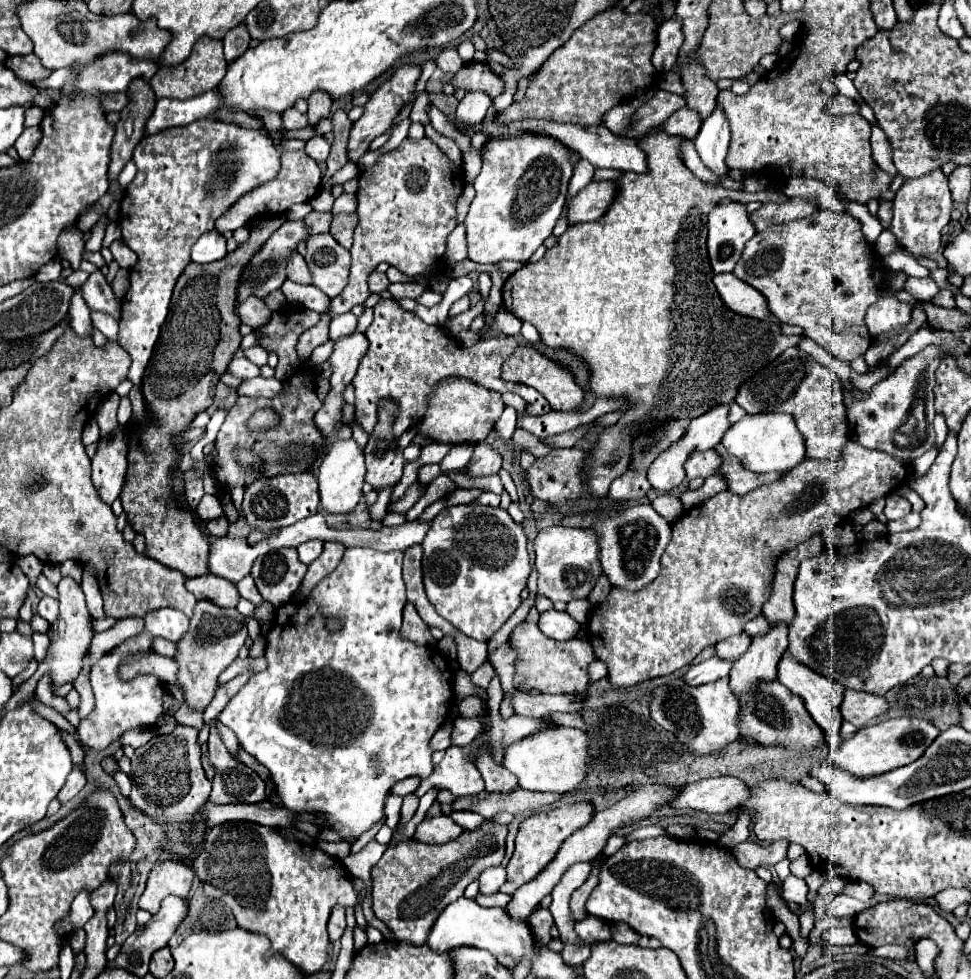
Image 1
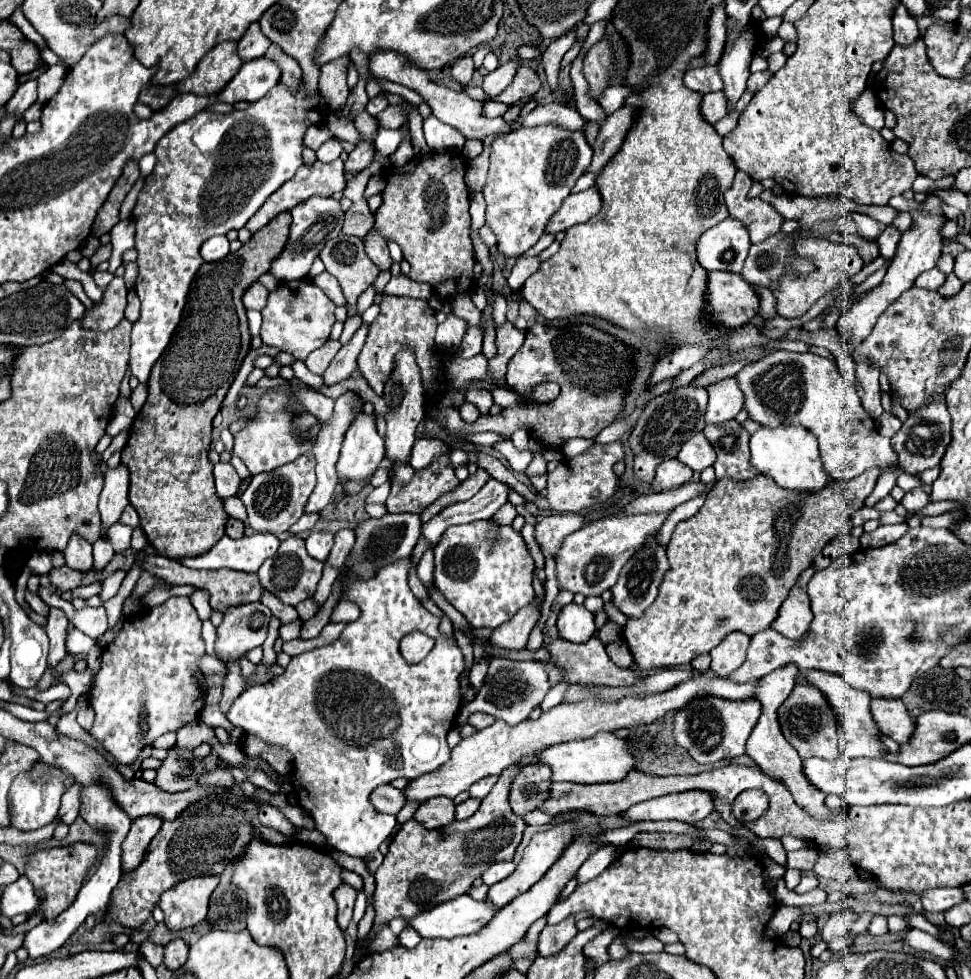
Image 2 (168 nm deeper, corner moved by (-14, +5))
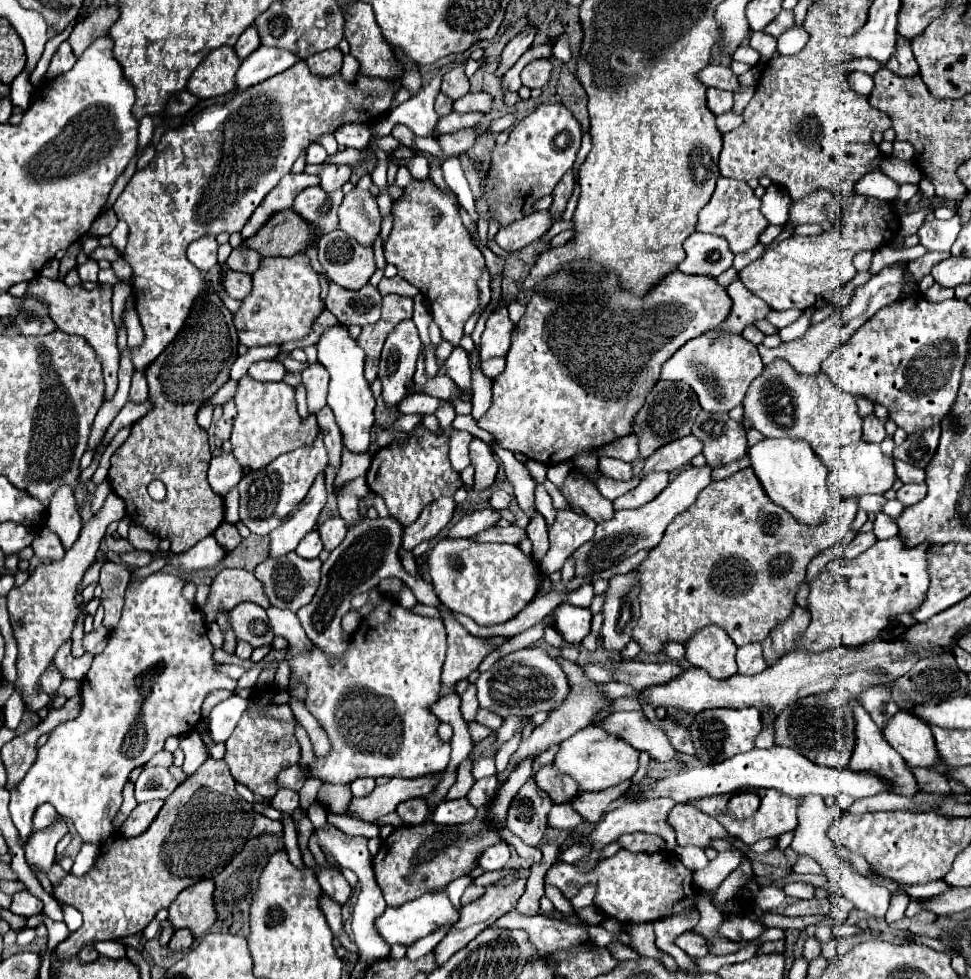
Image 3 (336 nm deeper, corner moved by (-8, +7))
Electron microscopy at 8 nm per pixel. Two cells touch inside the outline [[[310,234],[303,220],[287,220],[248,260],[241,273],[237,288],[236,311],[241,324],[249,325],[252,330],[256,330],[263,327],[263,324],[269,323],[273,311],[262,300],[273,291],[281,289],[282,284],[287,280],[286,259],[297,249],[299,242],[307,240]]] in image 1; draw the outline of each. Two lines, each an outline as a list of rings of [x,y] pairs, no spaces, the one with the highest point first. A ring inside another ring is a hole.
[[[303,220],[285,221],[285,223],[265,241],[262,247],[259,247],[258,251],[248,260],[248,263],[246,263],[238,282],[237,304],[243,303],[243,300],[250,298],[250,296],[264,299],[264,297],[268,297],[273,291],[281,289],[282,284],[287,280],[285,273],[286,259],[297,249],[299,242],[307,240],[310,234]]]
[[[250,296],[243,300],[243,303],[237,304],[236,311],[241,324],[249,325],[252,330],[256,330],[263,327],[263,324],[269,323],[273,311],[262,300],[256,296]]]

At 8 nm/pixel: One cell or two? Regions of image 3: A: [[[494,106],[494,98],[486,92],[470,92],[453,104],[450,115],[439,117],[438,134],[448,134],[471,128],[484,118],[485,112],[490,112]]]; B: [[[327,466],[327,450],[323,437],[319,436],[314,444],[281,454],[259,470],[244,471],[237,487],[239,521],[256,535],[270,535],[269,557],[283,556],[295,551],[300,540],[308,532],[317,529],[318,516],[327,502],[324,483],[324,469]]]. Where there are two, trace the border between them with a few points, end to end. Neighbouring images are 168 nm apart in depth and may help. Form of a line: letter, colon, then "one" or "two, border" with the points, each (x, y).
A: two, border (453, 112), (469, 111), (484, 112)
B: two, border (323, 470), (315, 476), (305, 495), (295, 508), (268, 534)

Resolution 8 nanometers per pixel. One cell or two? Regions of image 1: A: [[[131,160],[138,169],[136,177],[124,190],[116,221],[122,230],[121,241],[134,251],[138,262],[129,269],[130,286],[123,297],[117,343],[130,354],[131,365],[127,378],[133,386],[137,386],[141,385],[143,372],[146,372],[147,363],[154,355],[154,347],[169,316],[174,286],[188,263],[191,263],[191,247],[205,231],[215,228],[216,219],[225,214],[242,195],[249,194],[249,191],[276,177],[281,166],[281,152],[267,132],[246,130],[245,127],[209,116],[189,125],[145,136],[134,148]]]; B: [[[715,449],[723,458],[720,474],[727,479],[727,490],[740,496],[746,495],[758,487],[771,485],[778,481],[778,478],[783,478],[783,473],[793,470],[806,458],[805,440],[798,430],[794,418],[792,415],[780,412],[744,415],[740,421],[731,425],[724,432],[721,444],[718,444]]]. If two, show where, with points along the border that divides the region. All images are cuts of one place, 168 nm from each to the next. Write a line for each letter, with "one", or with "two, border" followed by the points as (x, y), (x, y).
A: one
B: two, border (720, 444), (749, 470), (756, 472), (778, 471), (782, 473)

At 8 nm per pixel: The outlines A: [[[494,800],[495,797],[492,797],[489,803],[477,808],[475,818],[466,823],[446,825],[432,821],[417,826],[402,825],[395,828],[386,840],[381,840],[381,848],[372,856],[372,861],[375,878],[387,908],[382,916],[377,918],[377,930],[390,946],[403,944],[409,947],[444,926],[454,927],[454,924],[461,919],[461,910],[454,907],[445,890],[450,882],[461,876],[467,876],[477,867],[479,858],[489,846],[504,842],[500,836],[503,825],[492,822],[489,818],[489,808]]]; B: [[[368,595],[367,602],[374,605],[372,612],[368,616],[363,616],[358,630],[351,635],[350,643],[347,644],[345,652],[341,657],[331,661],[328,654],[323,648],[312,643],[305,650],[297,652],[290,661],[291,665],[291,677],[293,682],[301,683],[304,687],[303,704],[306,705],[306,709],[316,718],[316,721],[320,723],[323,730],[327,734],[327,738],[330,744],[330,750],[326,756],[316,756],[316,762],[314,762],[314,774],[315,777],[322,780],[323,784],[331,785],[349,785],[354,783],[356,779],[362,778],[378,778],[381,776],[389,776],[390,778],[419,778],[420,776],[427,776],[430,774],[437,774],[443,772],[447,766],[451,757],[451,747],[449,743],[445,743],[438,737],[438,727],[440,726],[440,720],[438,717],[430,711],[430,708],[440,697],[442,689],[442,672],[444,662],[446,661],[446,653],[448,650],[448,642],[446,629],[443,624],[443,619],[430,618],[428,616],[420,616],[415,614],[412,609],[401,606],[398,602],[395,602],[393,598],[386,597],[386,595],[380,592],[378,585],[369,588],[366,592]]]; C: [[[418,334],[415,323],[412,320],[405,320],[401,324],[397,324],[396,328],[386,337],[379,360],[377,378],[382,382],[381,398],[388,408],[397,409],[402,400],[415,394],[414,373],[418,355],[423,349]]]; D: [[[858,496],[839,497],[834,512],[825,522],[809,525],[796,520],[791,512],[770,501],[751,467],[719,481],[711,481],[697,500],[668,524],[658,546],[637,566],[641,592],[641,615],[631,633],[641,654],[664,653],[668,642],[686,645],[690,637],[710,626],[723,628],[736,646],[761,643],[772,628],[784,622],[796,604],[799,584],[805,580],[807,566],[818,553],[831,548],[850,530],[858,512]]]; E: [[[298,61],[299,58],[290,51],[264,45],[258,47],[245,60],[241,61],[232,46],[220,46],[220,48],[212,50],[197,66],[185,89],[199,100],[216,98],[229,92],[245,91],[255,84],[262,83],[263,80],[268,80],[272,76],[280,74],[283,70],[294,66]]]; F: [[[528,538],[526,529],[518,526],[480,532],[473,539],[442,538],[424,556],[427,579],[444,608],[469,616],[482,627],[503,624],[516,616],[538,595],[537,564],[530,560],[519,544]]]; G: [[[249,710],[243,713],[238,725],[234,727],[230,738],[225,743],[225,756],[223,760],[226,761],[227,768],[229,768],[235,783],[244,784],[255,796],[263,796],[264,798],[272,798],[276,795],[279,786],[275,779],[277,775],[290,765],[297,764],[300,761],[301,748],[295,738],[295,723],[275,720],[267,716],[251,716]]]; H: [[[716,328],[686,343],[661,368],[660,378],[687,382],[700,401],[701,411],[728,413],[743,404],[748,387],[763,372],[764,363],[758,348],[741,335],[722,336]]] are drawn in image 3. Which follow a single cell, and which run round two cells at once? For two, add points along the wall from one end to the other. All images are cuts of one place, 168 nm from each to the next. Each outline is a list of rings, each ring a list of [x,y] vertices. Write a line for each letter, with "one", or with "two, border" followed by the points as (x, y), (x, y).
A: two, border (444, 893), (429, 892), (411, 899), (400, 906), (387, 907)
B: one
C: one
D: one
E: two, border (241, 61), (234, 75), (236, 90)
F: two, border (472, 539), (495, 542), (518, 545)
G: one
H: one

